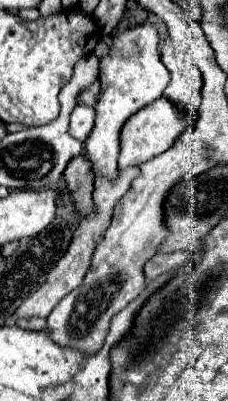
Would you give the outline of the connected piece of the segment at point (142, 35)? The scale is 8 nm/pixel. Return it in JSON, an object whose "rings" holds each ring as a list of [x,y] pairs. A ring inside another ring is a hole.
{"rings":[[[140,23],[134,27],[118,29],[112,37],[108,55],[100,61],[100,97],[94,105],[96,121],[90,137],[84,141],[84,157],[90,163],[92,175],[116,179],[118,177],[118,153],[120,153],[120,131],[122,125],[138,109],[160,99],[170,83],[170,73],[160,61],[158,31],[152,23]]]}

